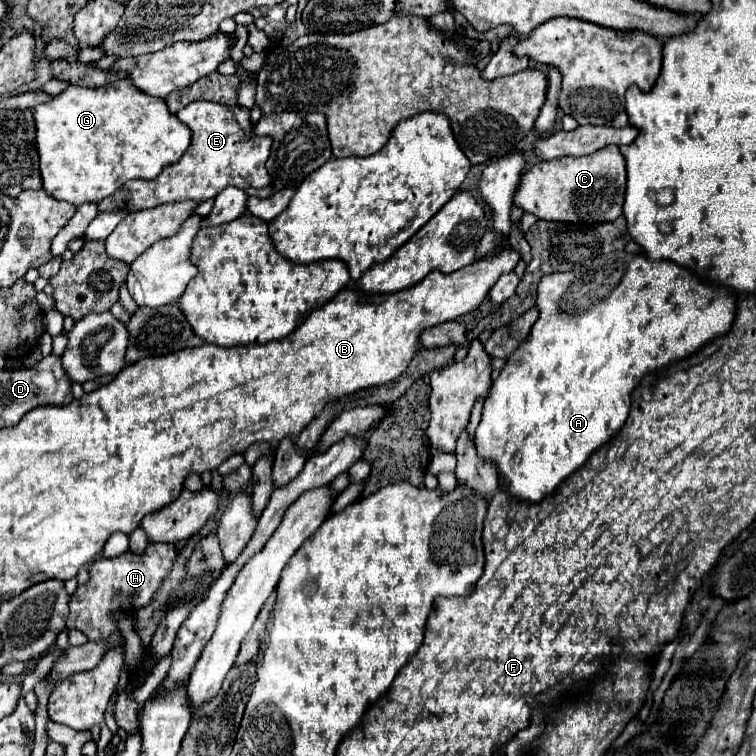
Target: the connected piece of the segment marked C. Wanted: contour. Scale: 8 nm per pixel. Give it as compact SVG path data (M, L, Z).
M606 145L604 149L586 157L560 157L536 163L522 175L522 181L514 193L514 203L542 221L604 223L622 215L624 193L624 155L620 153L618 145Z

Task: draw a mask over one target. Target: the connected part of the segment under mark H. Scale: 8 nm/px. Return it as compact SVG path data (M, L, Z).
M166 543L148 545L142 557L126 551L116 559L106 559L106 557L96 559L90 565L90 581L86 585L78 585L76 589L78 597L74 593L74 597L70 599L70 615L66 627L82 631L90 641L100 637L110 637L110 633L116 631L114 613L136 611L138 607L146 605L156 593L158 583L172 569L174 561L176 561L174 545L166 545Z

